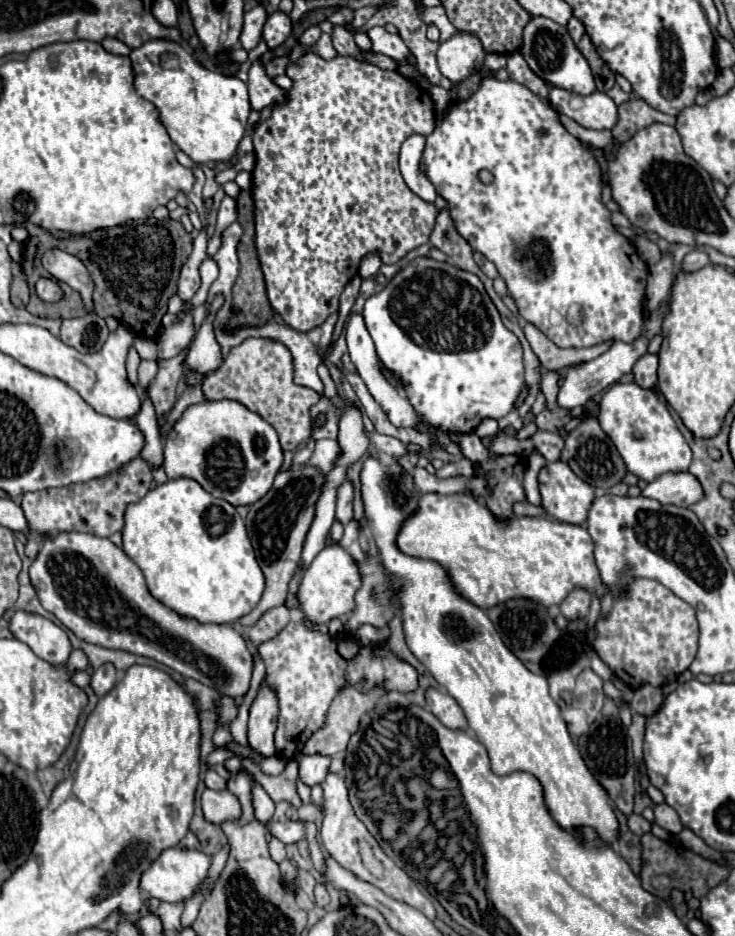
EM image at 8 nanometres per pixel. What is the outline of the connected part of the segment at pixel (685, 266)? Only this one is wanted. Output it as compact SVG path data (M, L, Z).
M694 249L692 253L688 253L688 255L684 257L680 271L684 271L684 273L694 273L696 269L702 269L706 263L710 263L710 261L708 261L708 255L706 255L704 251L700 251L700 249Z

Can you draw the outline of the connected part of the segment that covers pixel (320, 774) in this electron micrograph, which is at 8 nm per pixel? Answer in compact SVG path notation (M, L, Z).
M296 755L300 759L300 781L308 787L314 787L324 781L328 767L330 767L330 757L324 755Z

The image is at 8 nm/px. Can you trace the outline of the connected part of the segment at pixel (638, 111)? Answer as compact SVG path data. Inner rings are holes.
M630 99L628 103L622 103L618 107L618 123L612 129L612 135L618 143L624 143L624 141L632 139L640 129L646 129L652 123L674 125L676 117L652 109L642 99Z

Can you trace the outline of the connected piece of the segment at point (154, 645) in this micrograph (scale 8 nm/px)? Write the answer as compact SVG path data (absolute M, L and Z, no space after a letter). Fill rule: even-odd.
M76 531L48 537L42 543L42 549L30 567L30 579L32 585L36 587L42 607L54 613L78 639L108 649L124 649L134 655L156 659L158 663L168 665L180 675L192 677L230 697L242 697L248 691L254 661L250 651L246 649L244 639L236 633L236 629L232 625L202 625L194 619L184 619L176 615L172 609L164 607L148 593L144 575L138 569L138 565L110 539L102 539L88 533L76 533Z

